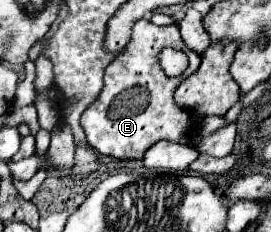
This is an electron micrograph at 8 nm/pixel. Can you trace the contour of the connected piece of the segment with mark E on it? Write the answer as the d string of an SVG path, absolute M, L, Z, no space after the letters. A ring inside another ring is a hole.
M147 17L139 19L133 25L131 41L125 53L105 69L105 85L97 103L91 105L91 109L87 109L87 113L83 113L81 117L87 141L103 155L131 159L143 159L147 149L161 139L189 145L189 139L195 133L195 125L191 125L189 111L173 101L173 95L177 85L199 69L199 63L201 55L197 55L183 43L177 25L159 27L153 25ZM163 47L177 47L189 57L189 67L183 75L167 77L163 73L157 61L157 53Z

